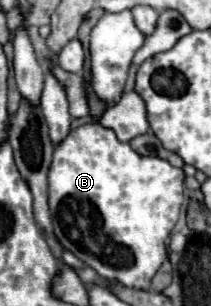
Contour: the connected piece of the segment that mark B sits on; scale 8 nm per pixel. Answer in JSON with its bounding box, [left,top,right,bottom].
[48,122,184,290]

